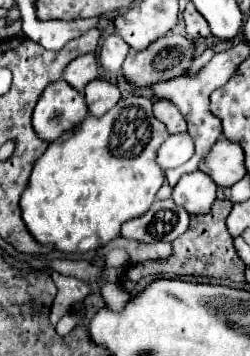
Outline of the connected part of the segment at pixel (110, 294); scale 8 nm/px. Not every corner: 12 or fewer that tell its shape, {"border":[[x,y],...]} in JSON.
{"border":[[107,282],[102,288],[106,305],[121,311],[130,294],[120,283]]}

